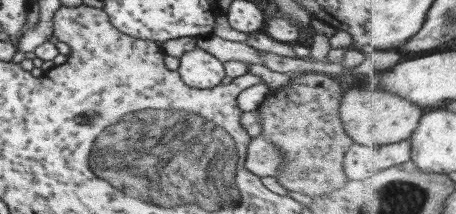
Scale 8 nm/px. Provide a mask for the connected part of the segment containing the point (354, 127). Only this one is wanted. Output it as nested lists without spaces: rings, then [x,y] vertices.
[[[351,80],[347,91],[342,93],[339,102],[339,118],[341,118],[341,124],[343,124],[343,130],[345,133],[359,145],[387,145],[390,143],[399,143],[405,140],[409,140],[414,134],[414,131],[419,127],[421,119],[423,119],[424,110],[415,105],[414,101],[405,99],[403,96],[395,93],[387,93],[387,91],[381,91],[379,87],[359,87],[355,80]]]

